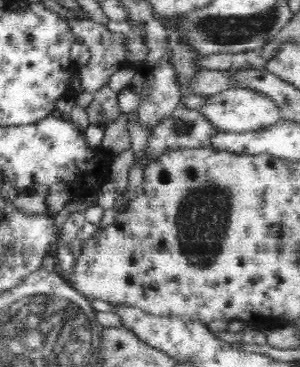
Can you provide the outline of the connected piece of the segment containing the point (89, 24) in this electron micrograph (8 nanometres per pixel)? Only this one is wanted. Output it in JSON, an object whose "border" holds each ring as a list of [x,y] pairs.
{"border":[[[88,18],[70,20],[68,25],[72,28],[73,34],[78,38],[78,41],[84,43],[89,47],[91,56],[86,65],[78,68],[79,77],[81,78],[81,87],[83,91],[90,91],[92,93],[102,89],[108,85],[110,77],[114,75],[119,69],[124,67],[132,67],[126,59],[126,38],[123,34],[110,31],[104,24],[97,23]]]}

